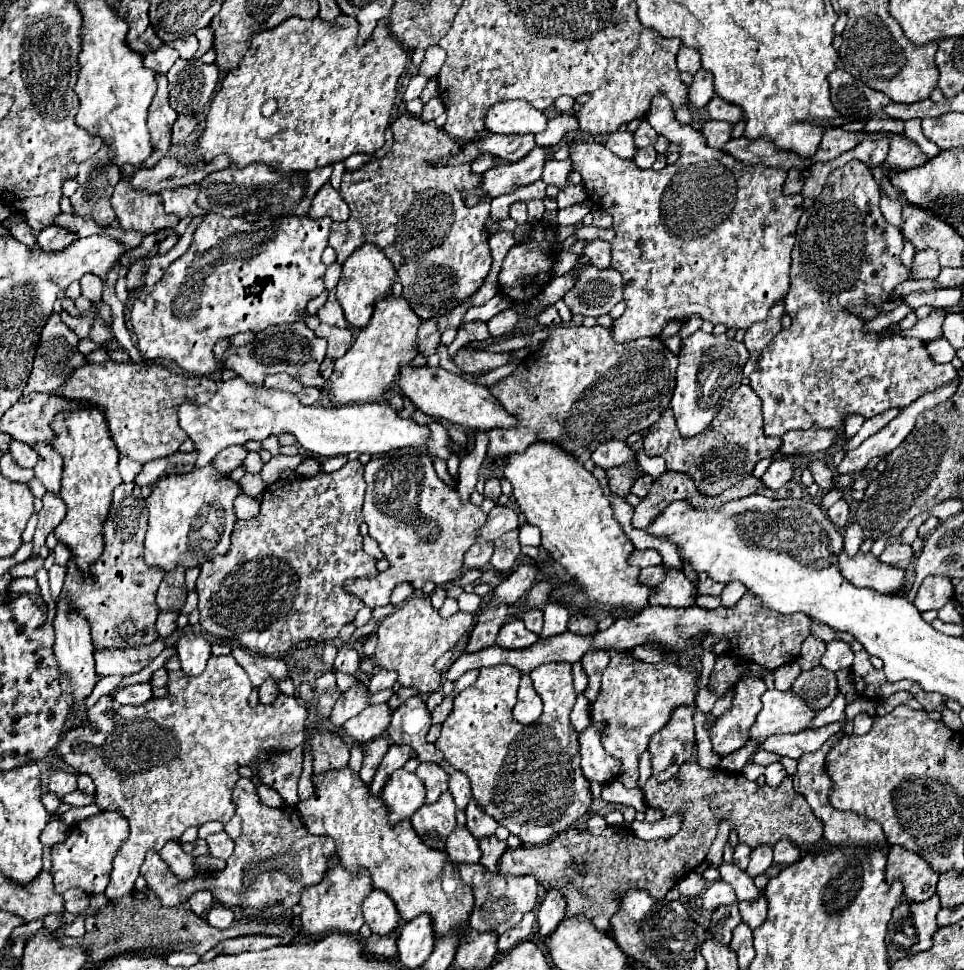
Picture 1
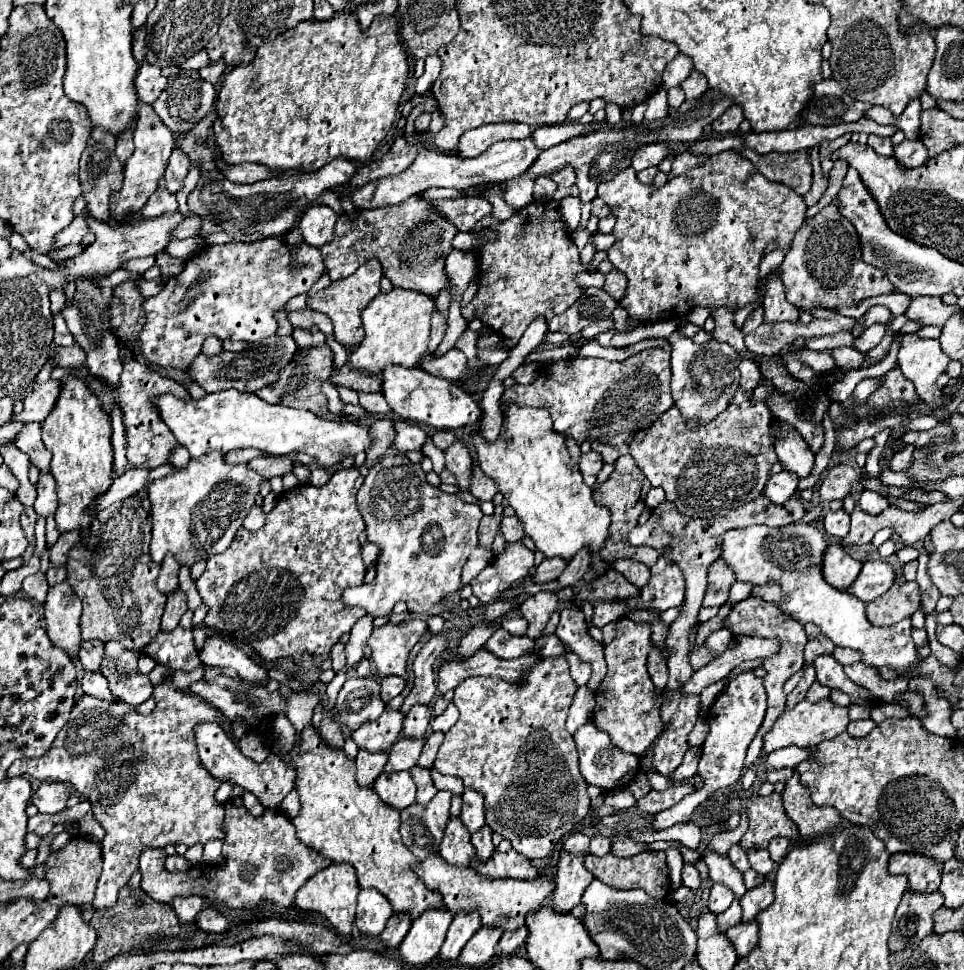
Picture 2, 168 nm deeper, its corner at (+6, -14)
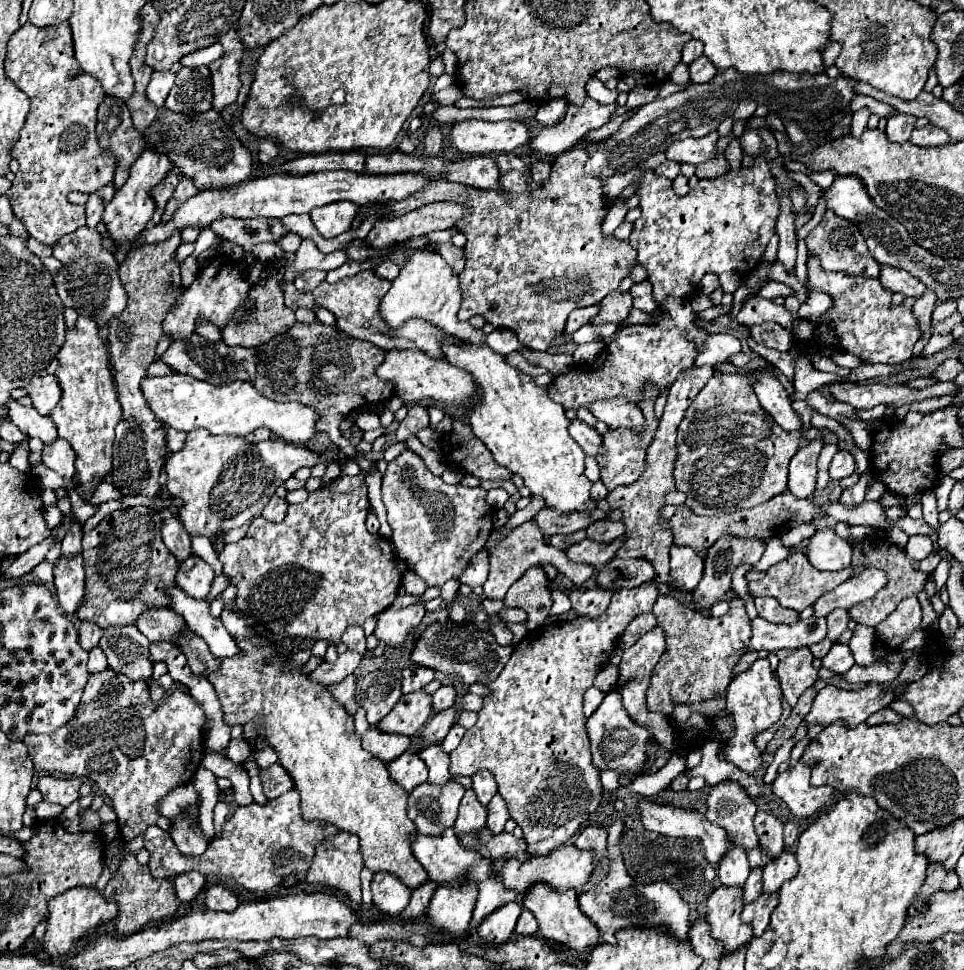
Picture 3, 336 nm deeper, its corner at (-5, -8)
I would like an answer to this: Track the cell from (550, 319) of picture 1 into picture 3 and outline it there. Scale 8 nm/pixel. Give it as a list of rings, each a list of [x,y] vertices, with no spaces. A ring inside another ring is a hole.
[[[582,326],[576,334],[572,334],[572,340],[576,342],[576,344],[584,344],[584,342],[594,342],[594,340],[602,340],[596,332],[594,332],[594,328],[592,326]]]

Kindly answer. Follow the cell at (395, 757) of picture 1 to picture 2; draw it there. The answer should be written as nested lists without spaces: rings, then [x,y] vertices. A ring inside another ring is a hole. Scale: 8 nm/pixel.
[[[397,740],[391,746],[389,760],[383,768],[383,772],[401,772],[401,770],[411,770],[413,764],[417,762],[421,748],[425,740]]]

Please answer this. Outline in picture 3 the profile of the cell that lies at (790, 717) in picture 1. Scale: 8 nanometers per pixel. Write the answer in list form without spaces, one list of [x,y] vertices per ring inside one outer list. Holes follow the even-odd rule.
[[[868,684],[862,690],[840,690],[836,686],[826,686],[818,692],[810,714],[804,722],[830,726],[836,720],[844,720],[848,726],[866,722],[866,718],[894,700],[894,692],[886,690],[880,684]]]

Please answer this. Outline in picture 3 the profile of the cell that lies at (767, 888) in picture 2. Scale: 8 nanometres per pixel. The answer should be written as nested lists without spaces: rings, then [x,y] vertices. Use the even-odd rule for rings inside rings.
[[[784,850],[780,856],[772,858],[766,866],[764,866],[764,892],[772,894],[778,892],[780,886],[792,878],[798,872],[798,860],[796,854],[790,850]]]

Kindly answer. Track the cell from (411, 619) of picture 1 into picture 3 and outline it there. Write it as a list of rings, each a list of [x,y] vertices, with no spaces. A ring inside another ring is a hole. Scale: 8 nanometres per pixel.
[[[412,604],[408,608],[396,610],[396,608],[388,608],[384,612],[378,614],[378,626],[374,630],[378,640],[384,640],[390,646],[402,648],[408,634],[416,630],[418,626],[418,618],[424,616],[426,608],[422,604]]]

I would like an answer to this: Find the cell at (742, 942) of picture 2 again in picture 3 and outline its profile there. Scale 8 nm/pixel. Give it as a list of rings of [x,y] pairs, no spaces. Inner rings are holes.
[[[760,894],[754,902],[744,906],[742,922],[752,924],[754,936],[762,936],[770,924],[770,914],[778,906],[778,894]]]

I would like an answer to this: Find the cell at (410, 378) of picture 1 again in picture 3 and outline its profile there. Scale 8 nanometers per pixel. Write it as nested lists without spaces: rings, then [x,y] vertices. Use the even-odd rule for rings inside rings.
[[[422,350],[386,352],[384,362],[376,368],[376,376],[386,382],[392,382],[396,396],[402,398],[404,404],[408,406],[418,404],[424,398],[434,400],[438,404],[452,404],[452,406],[466,406],[466,404],[476,402],[476,386],[468,370],[448,364],[444,358],[432,358]]]

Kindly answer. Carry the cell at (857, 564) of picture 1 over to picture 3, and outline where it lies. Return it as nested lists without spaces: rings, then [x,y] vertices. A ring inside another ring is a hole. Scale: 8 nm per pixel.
[[[820,528],[808,542],[808,562],[816,570],[840,570],[848,568],[852,560],[850,544],[836,536],[830,528]]]

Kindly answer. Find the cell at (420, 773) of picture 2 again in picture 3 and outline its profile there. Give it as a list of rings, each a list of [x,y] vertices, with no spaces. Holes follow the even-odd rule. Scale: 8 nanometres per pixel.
[[[428,744],[428,746],[420,748],[416,754],[426,762],[428,770],[430,770],[428,782],[432,782],[432,784],[444,784],[444,782],[450,780],[450,772],[448,772],[450,756],[442,750],[440,744]]]

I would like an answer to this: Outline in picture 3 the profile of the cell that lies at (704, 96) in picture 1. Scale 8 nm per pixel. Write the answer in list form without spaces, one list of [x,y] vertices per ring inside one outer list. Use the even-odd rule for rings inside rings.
[[[700,56],[698,60],[694,60],[690,64],[690,78],[694,84],[704,84],[704,82],[710,82],[716,74],[716,68],[714,64],[706,58],[706,56]]]

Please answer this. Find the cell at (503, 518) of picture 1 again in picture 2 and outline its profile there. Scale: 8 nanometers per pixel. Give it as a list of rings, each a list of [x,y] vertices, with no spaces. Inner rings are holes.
[[[503,516],[499,530],[501,530],[505,542],[517,542],[517,540],[521,540],[525,536],[525,532],[523,532],[521,522],[517,520],[517,516],[511,516],[511,518]]]

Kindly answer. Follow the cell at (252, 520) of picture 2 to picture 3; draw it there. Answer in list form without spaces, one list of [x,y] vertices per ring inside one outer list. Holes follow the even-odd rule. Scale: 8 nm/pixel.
[[[272,496],[270,502],[266,504],[266,508],[262,510],[262,516],[268,522],[282,522],[286,518],[286,510],[288,510],[288,502],[280,496]]]

